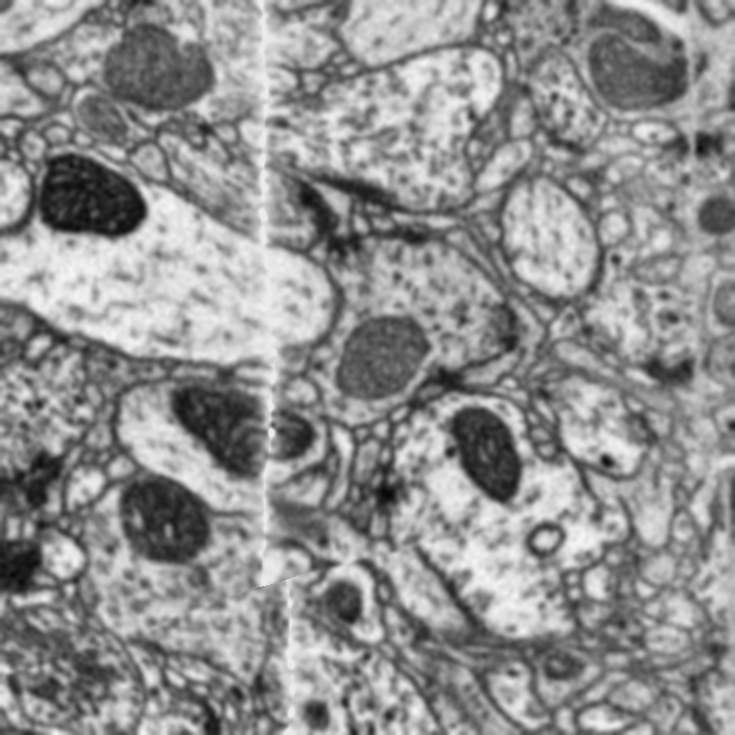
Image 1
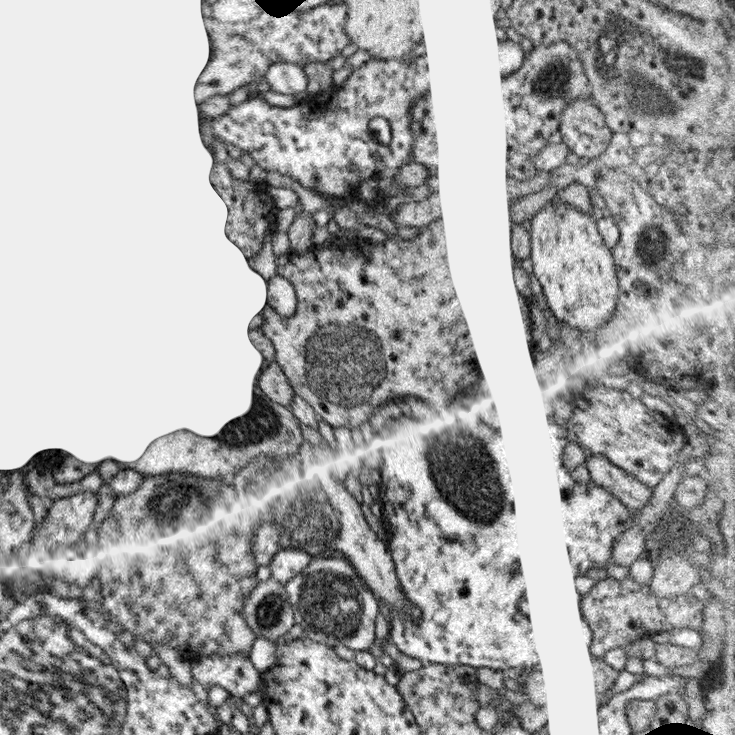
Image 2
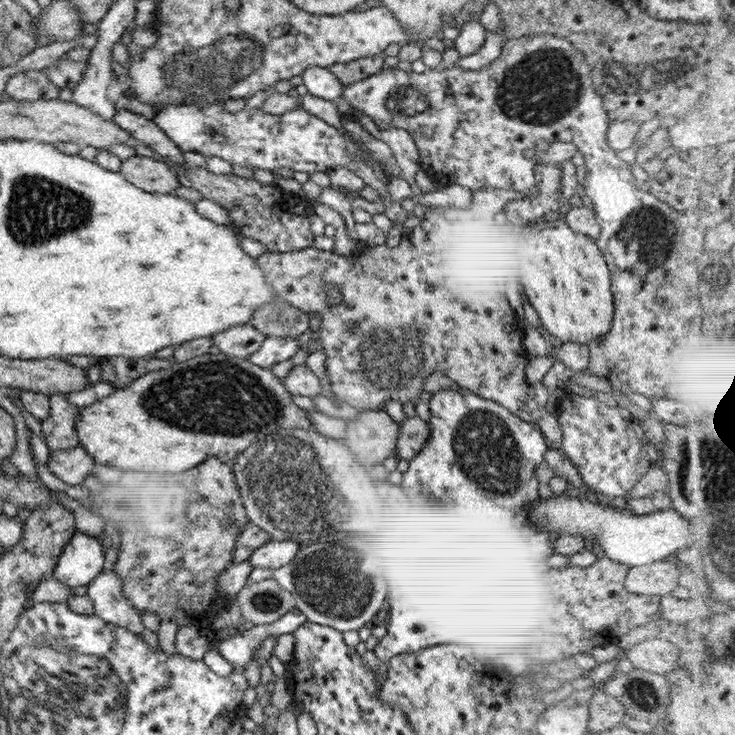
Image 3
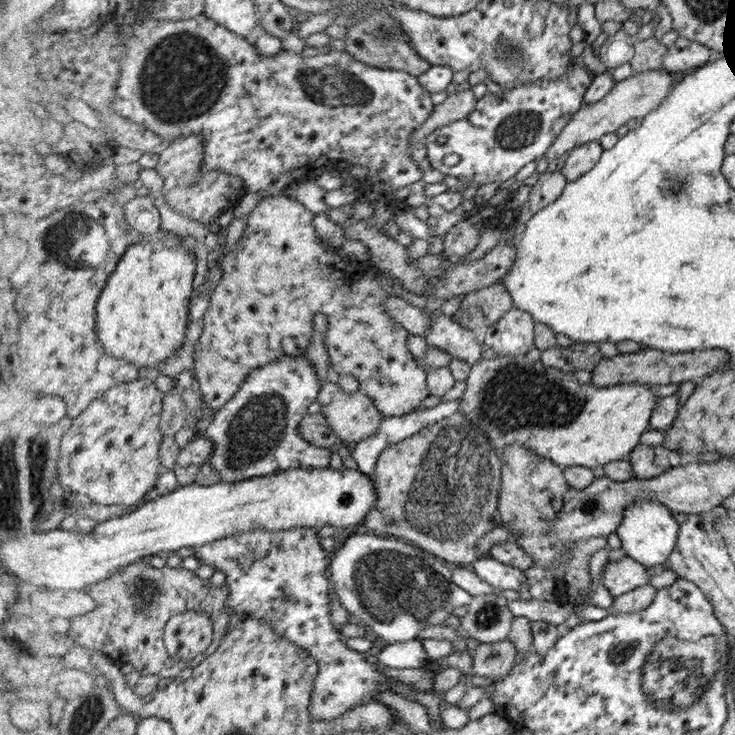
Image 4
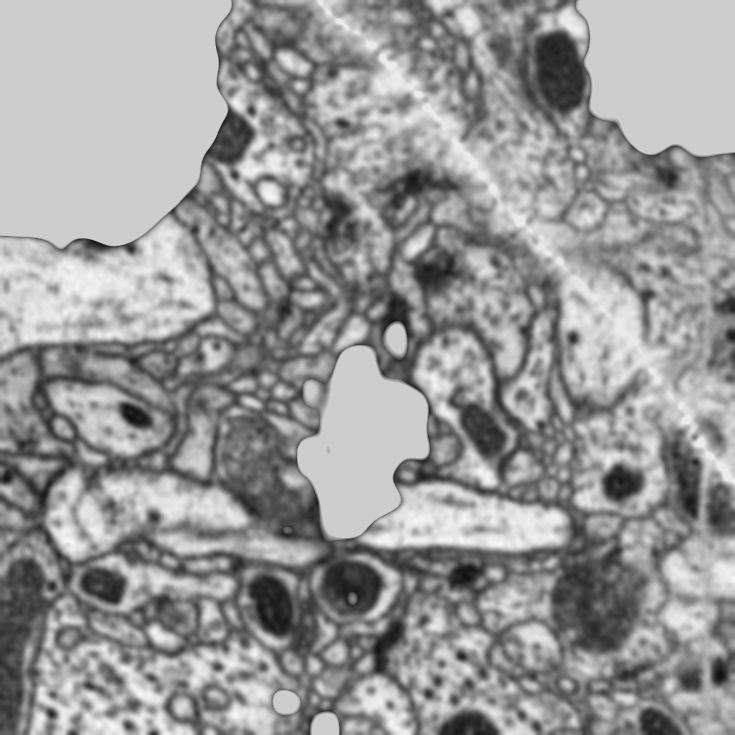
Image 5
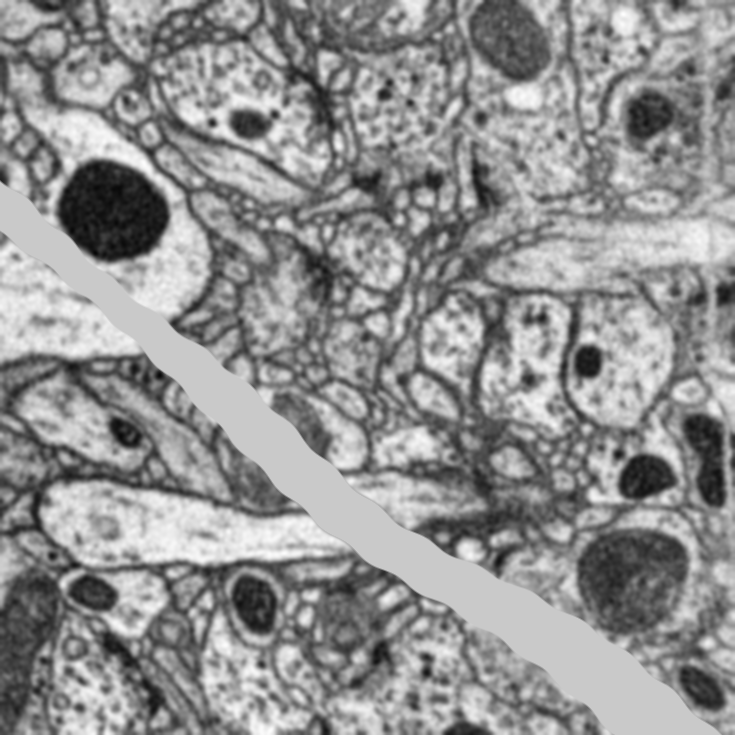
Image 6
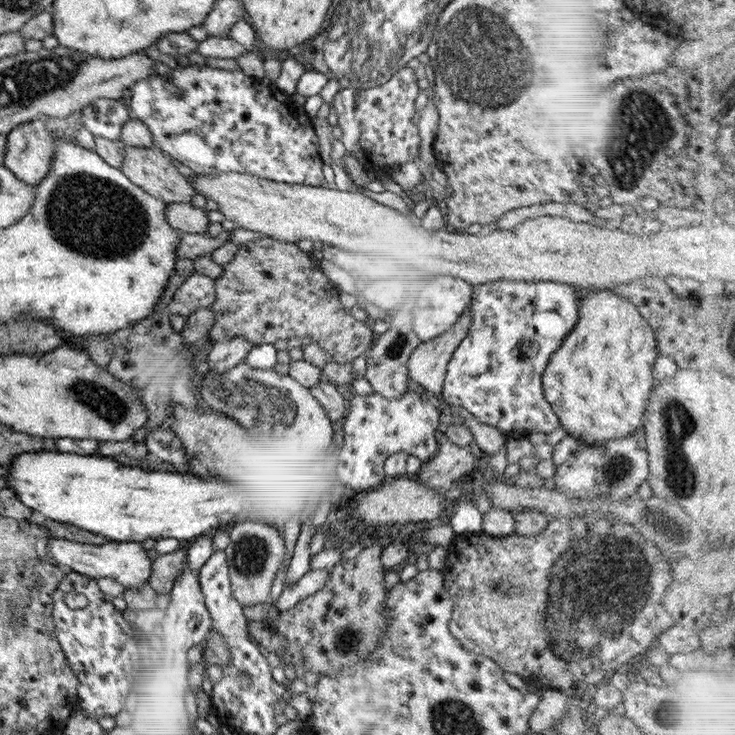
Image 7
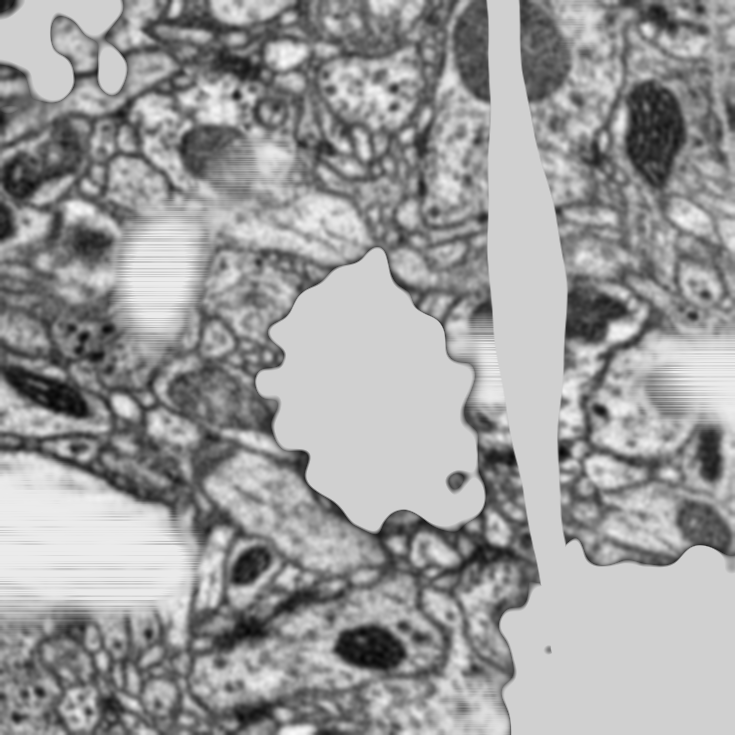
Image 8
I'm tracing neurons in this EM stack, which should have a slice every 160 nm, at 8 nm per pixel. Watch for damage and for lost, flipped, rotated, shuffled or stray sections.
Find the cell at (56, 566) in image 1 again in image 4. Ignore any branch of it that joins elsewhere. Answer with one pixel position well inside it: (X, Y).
(648, 534)

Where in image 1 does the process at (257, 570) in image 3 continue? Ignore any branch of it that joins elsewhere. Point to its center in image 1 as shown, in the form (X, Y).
(345, 590)

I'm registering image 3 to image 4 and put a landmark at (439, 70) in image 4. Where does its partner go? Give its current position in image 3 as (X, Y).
(315, 68)

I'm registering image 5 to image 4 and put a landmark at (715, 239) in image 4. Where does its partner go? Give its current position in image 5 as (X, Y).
(22, 252)

